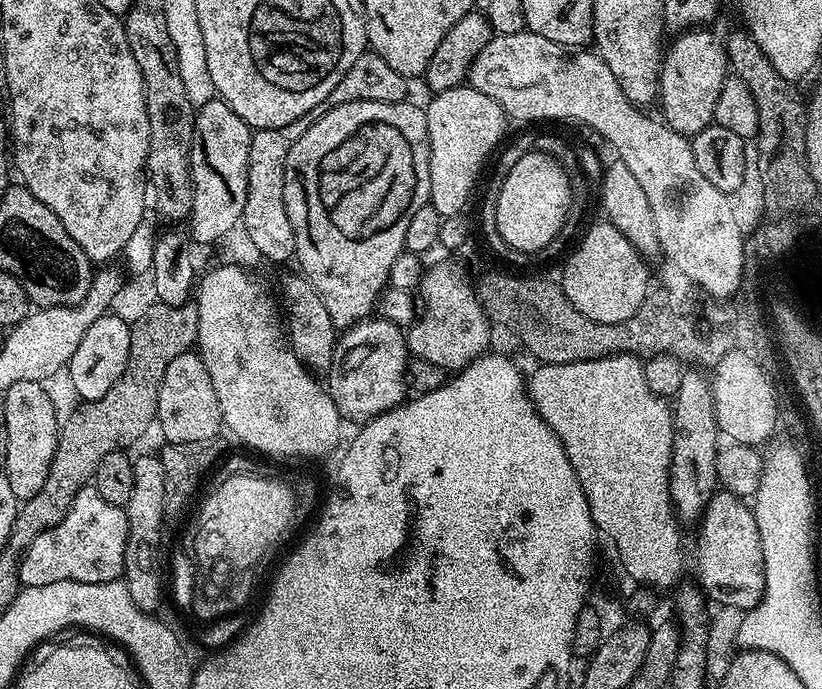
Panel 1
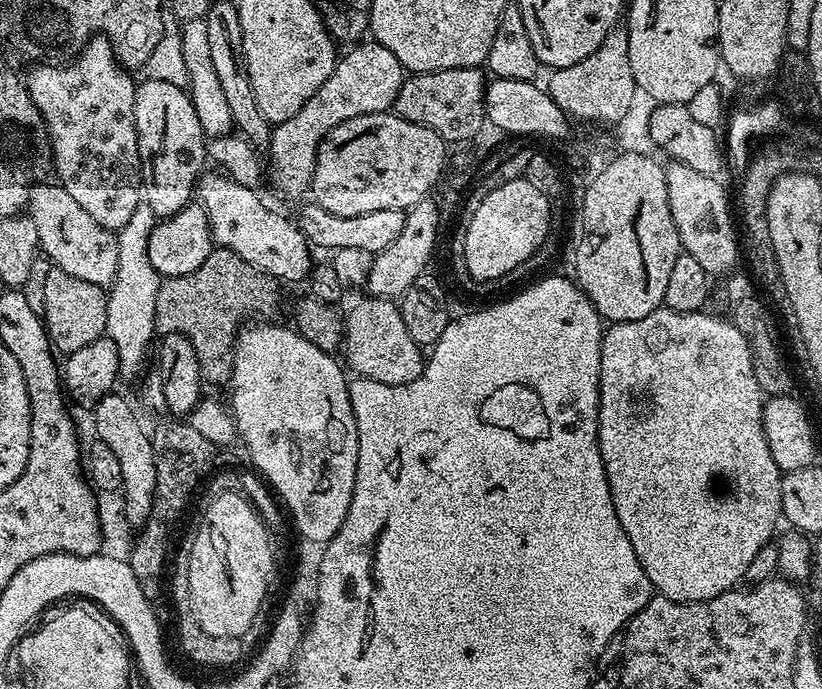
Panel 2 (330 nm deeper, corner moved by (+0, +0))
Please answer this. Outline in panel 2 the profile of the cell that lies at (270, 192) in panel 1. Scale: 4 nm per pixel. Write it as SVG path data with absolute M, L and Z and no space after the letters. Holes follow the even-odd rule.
M375 42L357 43L349 47L348 52L339 57L326 82L314 90L310 102L294 114L294 118L286 118L286 122L272 128L272 137L268 139L266 155L266 176L284 196L300 196L312 186L312 175L316 165L318 146L342 122L350 122L350 118L358 118L362 114L378 114L387 112L395 105L398 90L402 90L402 82L406 79L406 69L386 50L386 46Z

